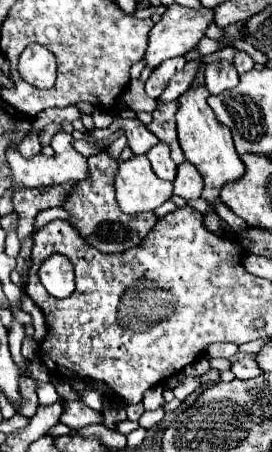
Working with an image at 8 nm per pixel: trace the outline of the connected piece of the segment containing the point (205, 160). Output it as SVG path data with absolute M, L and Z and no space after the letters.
M205 85L199 87L189 87L179 99L179 109L177 109L177 131L179 131L179 145L187 157L189 163L193 163L203 179L205 179L205 189L203 189L203 199L207 199L209 205L213 205L213 201L219 197L221 185L227 181L233 181L237 177L241 177L241 173L245 171L243 161L239 159L235 147L233 147L233 139L231 139L231 131L227 129L227 125L219 123L215 113L211 111L211 107L207 105L207 97L211 93L205 89Z

